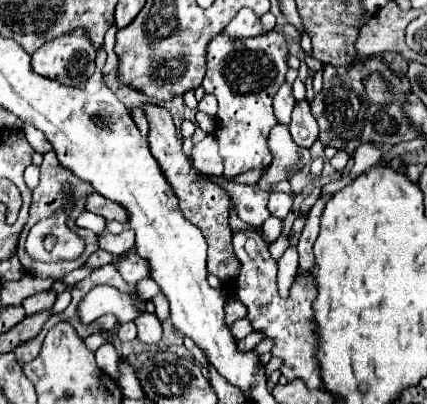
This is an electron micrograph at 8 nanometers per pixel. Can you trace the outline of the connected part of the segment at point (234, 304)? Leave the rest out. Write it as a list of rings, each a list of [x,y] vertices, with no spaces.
[[[231,295],[225,301],[225,325],[233,325],[237,319],[245,317],[247,309],[243,303],[239,303],[239,299],[235,299],[235,295]]]

